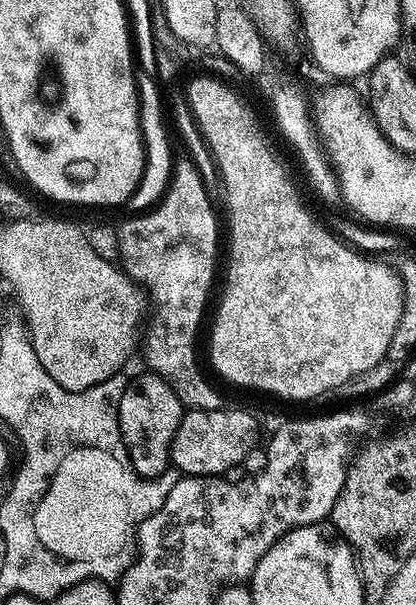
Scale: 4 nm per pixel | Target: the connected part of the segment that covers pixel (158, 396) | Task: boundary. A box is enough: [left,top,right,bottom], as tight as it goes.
[119,373,183,478]

